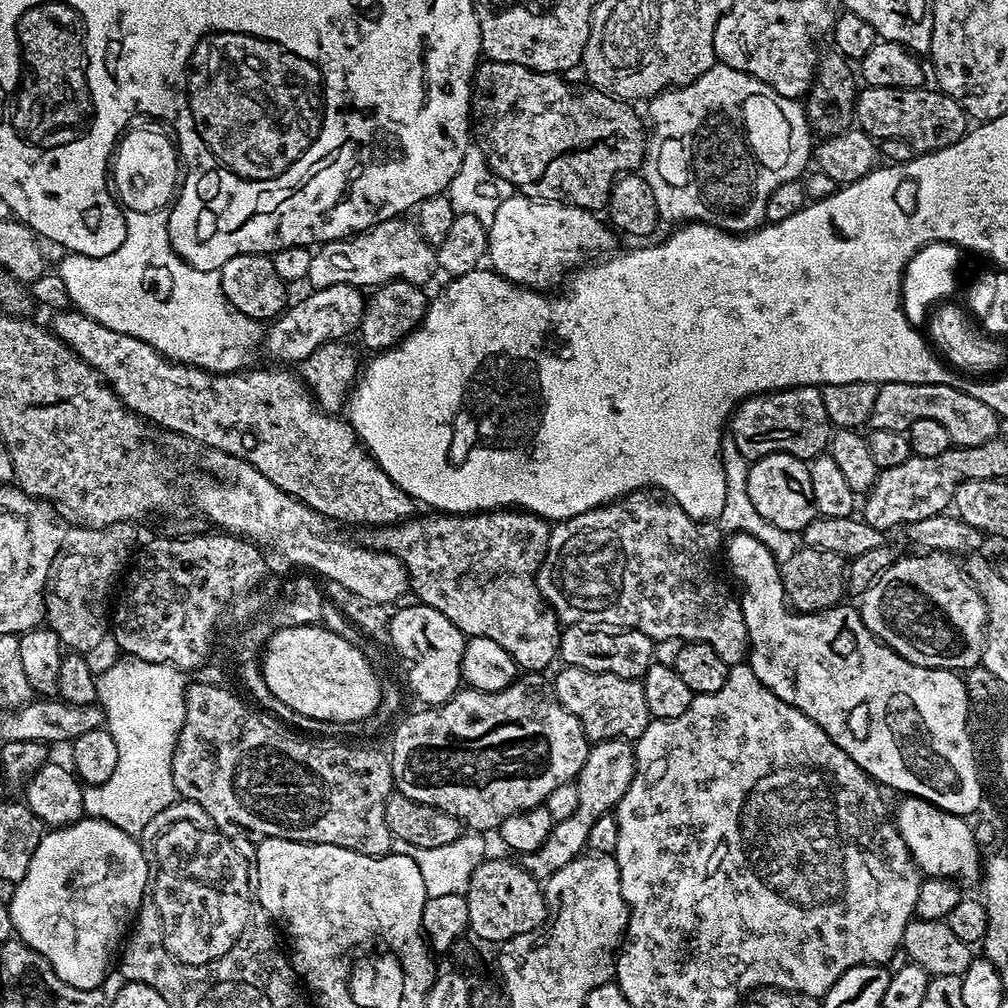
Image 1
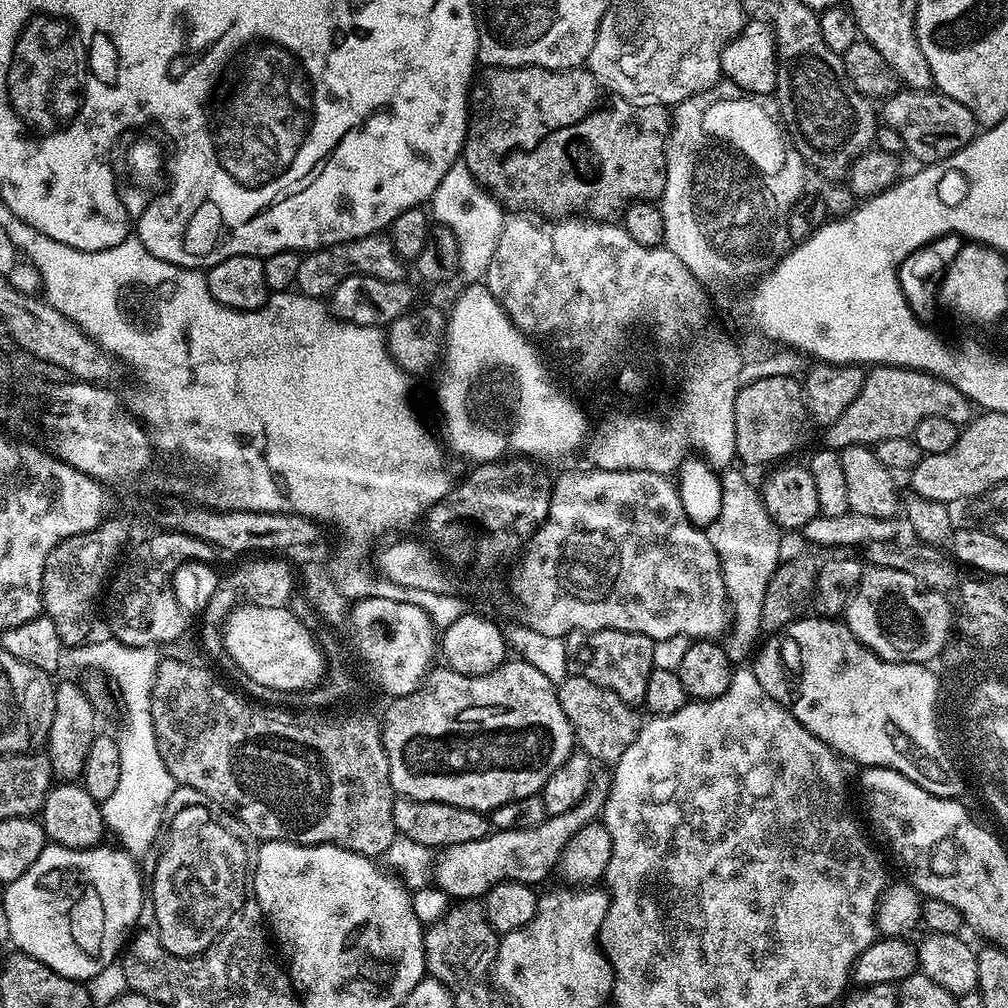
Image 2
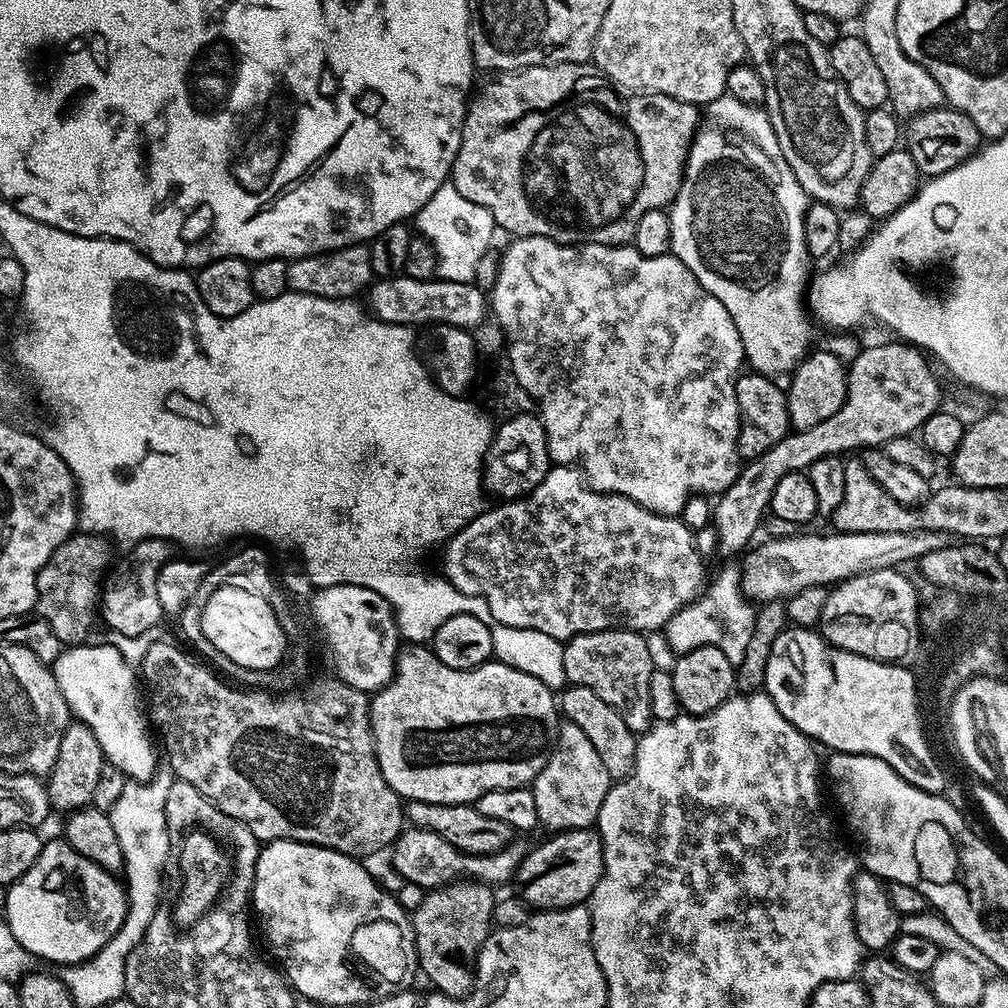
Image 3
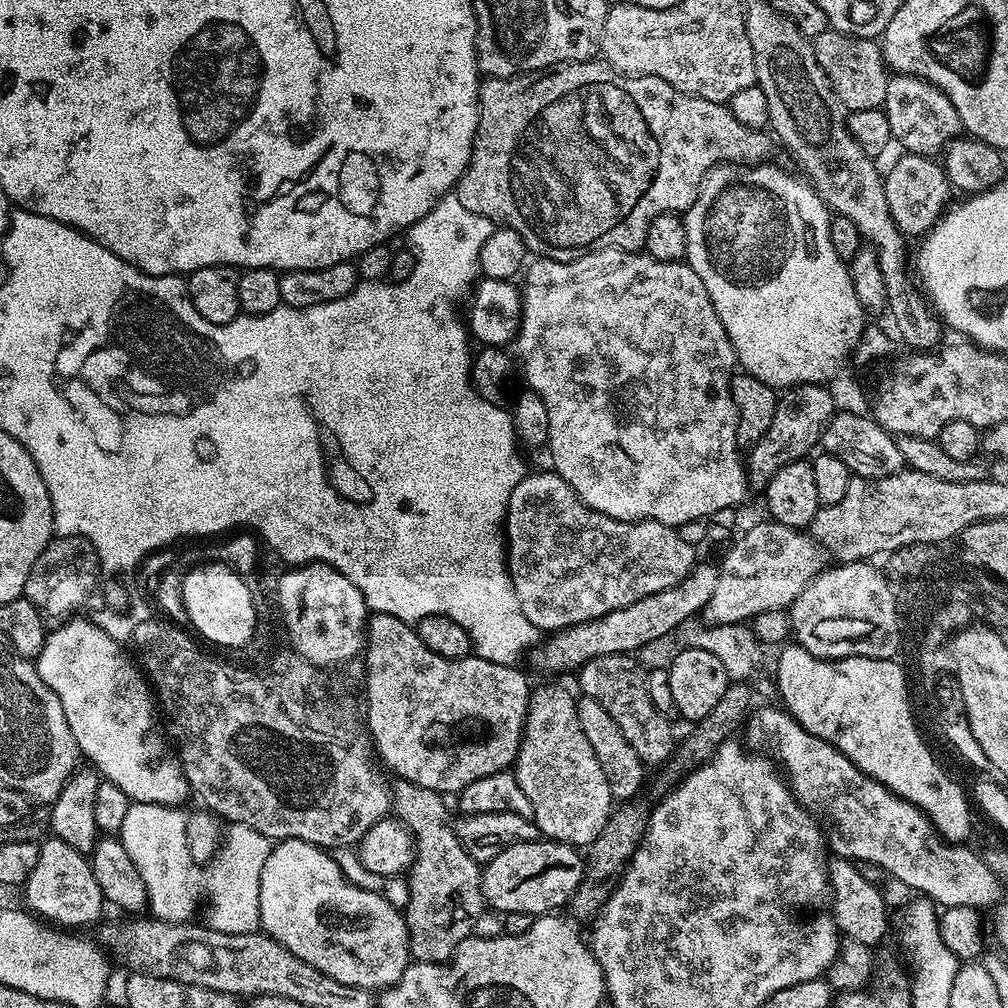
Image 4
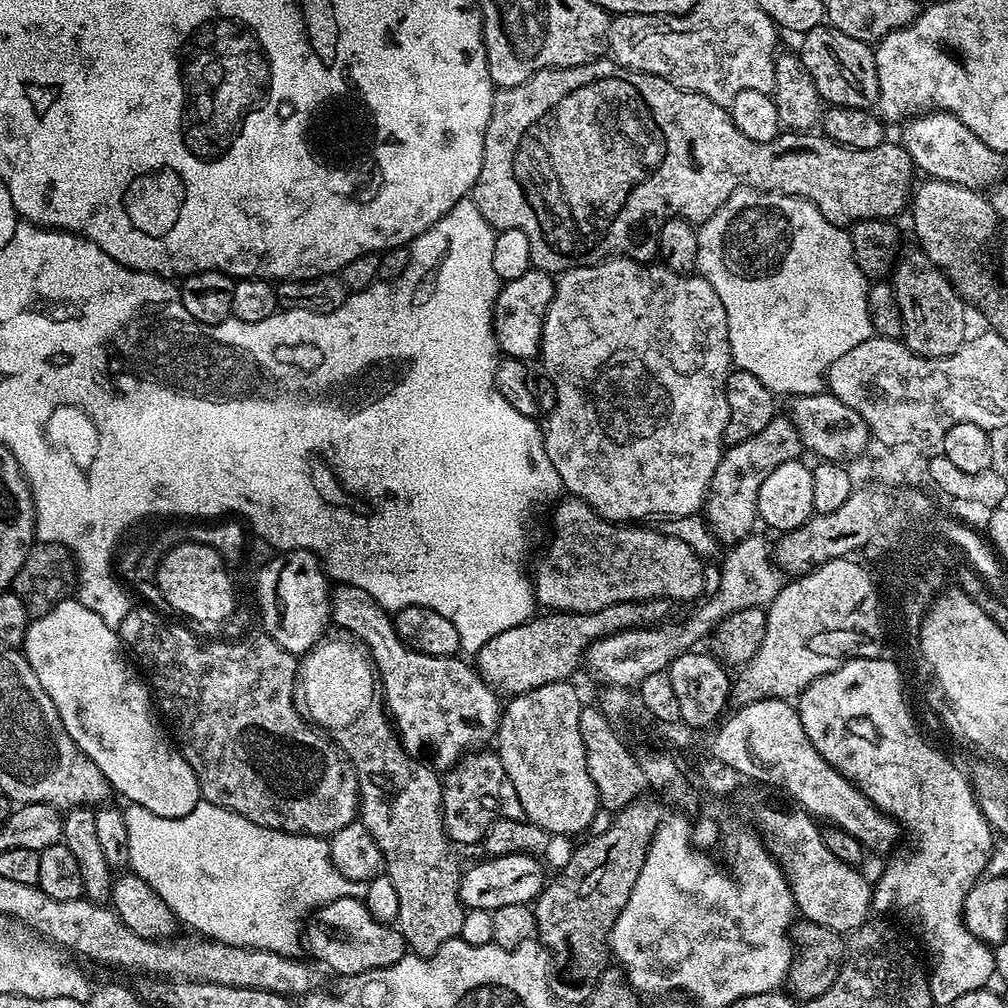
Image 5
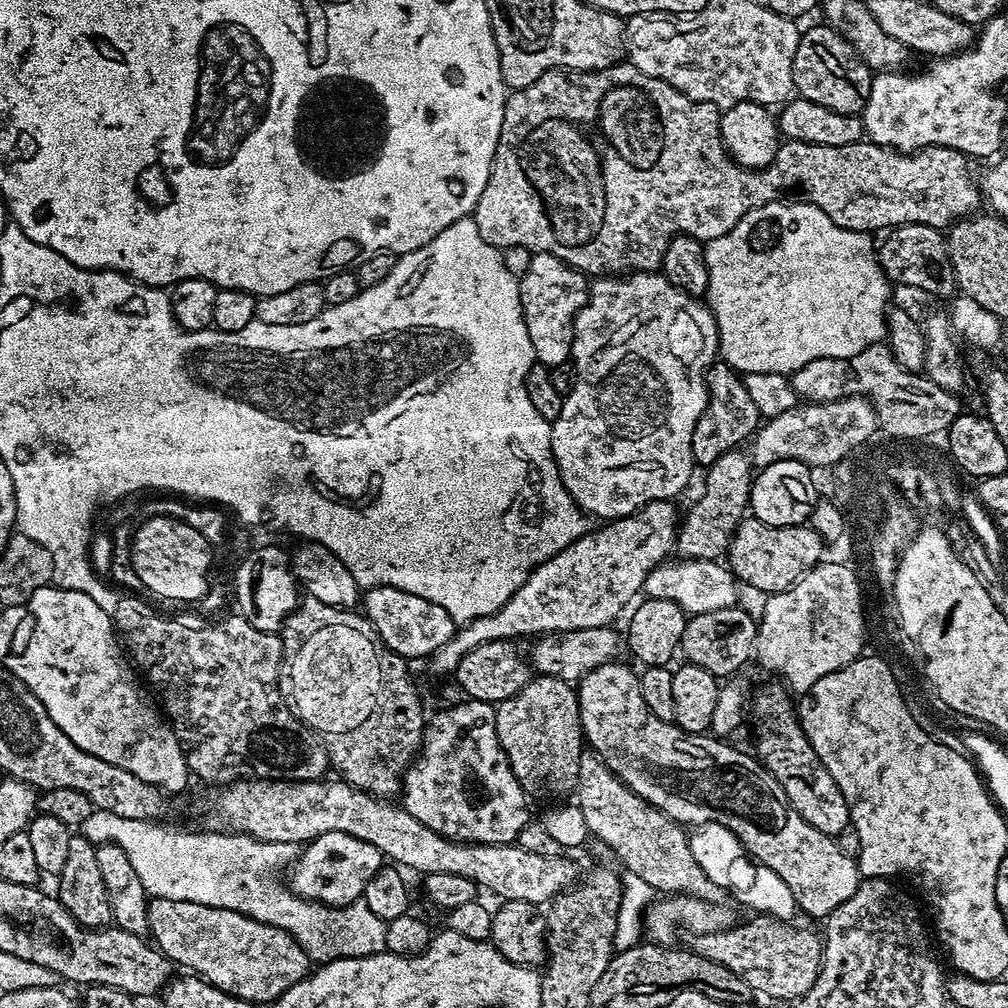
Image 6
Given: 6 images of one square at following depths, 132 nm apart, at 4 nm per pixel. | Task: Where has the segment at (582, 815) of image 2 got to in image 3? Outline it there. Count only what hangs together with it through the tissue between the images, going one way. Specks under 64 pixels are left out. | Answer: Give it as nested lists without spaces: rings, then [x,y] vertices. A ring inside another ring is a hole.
[[[408,826],[396,837],[396,843],[391,845],[391,850],[394,866],[402,874],[405,882],[431,890],[443,888],[444,885],[461,878],[478,880],[489,886],[511,881],[515,877],[518,866],[524,861],[526,848],[519,842],[513,842],[494,854],[479,856],[458,851],[454,846],[450,846],[450,842],[446,842],[446,838],[438,838],[438,834],[430,830]]]

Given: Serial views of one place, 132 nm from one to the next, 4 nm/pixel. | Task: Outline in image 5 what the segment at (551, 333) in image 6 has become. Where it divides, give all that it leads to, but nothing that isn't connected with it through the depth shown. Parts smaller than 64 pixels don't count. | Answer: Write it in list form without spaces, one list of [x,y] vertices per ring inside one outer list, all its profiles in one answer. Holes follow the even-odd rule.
[[[539,270],[528,271],[520,278],[501,283],[500,292],[496,295],[496,305],[492,308],[492,327],[496,330],[496,343],[499,344],[500,351],[505,357],[528,362],[531,361],[531,356],[535,357],[539,353],[544,314],[552,301],[553,287],[553,277],[549,273]]]

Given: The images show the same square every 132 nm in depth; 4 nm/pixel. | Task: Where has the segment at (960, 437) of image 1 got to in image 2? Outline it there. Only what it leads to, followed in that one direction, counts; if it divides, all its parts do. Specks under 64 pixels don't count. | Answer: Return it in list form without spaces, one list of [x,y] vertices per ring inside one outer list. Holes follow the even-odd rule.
[[[881,364],[865,375],[862,390],[846,408],[846,414],[842,414],[838,422],[827,425],[826,444],[837,450],[859,444],[875,446],[878,442],[886,442],[886,438],[911,436],[922,418],[947,418],[949,422],[963,426],[973,420],[974,405],[962,390],[928,372]]]

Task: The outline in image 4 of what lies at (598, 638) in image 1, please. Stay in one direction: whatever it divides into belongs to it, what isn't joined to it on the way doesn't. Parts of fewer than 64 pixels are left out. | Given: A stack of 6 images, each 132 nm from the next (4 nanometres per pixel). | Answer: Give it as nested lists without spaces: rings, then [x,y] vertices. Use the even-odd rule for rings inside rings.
[[[606,654],[602,658],[586,662],[578,670],[579,691],[594,698],[594,702],[602,702],[604,709],[610,713],[610,718],[618,722],[626,742],[634,746],[638,758],[642,758],[646,766],[663,765],[671,760],[678,740],[677,737],[672,737],[673,721],[663,716],[654,702],[650,702],[650,690],[646,690],[648,677],[636,659],[632,654]]]

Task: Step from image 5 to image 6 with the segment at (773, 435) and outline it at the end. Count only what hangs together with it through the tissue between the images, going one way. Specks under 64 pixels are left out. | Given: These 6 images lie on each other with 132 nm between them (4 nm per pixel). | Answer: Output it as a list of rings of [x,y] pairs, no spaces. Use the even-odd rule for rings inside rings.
[[[733,450],[722,454],[718,462],[714,462],[708,469],[708,477],[704,480],[704,489],[700,492],[700,497],[692,504],[692,509],[688,513],[683,513],[682,523],[679,525],[676,534],[675,555],[681,560],[720,560],[727,557],[728,547],[738,530],[738,526],[746,518],[750,505],[748,499],[752,493],[752,481],[754,479],[754,465],[747,455],[743,456],[743,451]]]

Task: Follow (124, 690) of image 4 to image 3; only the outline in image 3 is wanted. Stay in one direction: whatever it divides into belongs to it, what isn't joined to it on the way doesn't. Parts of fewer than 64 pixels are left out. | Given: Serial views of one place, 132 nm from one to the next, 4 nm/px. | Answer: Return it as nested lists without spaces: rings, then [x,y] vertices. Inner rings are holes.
[[[73,644],[65,647],[56,663],[51,665],[54,678],[58,682],[58,690],[62,690],[62,698],[66,698],[68,711],[79,723],[90,726],[94,738],[98,738],[98,746],[102,746],[105,761],[124,773],[125,777],[136,782],[152,779],[158,771],[156,752],[152,749],[150,720],[146,715],[146,704],[142,699],[142,688],[138,676],[134,673],[133,665],[123,656],[113,644]]]

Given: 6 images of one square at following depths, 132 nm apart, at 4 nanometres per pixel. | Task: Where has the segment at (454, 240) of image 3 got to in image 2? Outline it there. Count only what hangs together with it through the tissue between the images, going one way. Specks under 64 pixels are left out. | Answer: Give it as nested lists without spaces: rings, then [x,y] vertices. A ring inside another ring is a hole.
[[[458,159],[452,163],[450,170],[446,170],[446,178],[438,182],[438,190],[434,190],[430,201],[430,216],[437,225],[452,229],[452,233],[458,238],[458,250],[460,251],[460,271],[461,277],[465,276],[465,281],[480,282],[488,275],[490,258],[494,258],[494,246],[498,246],[498,238],[502,234],[502,226],[506,219],[505,209],[499,200],[470,174],[470,170],[464,165],[463,159]]]

